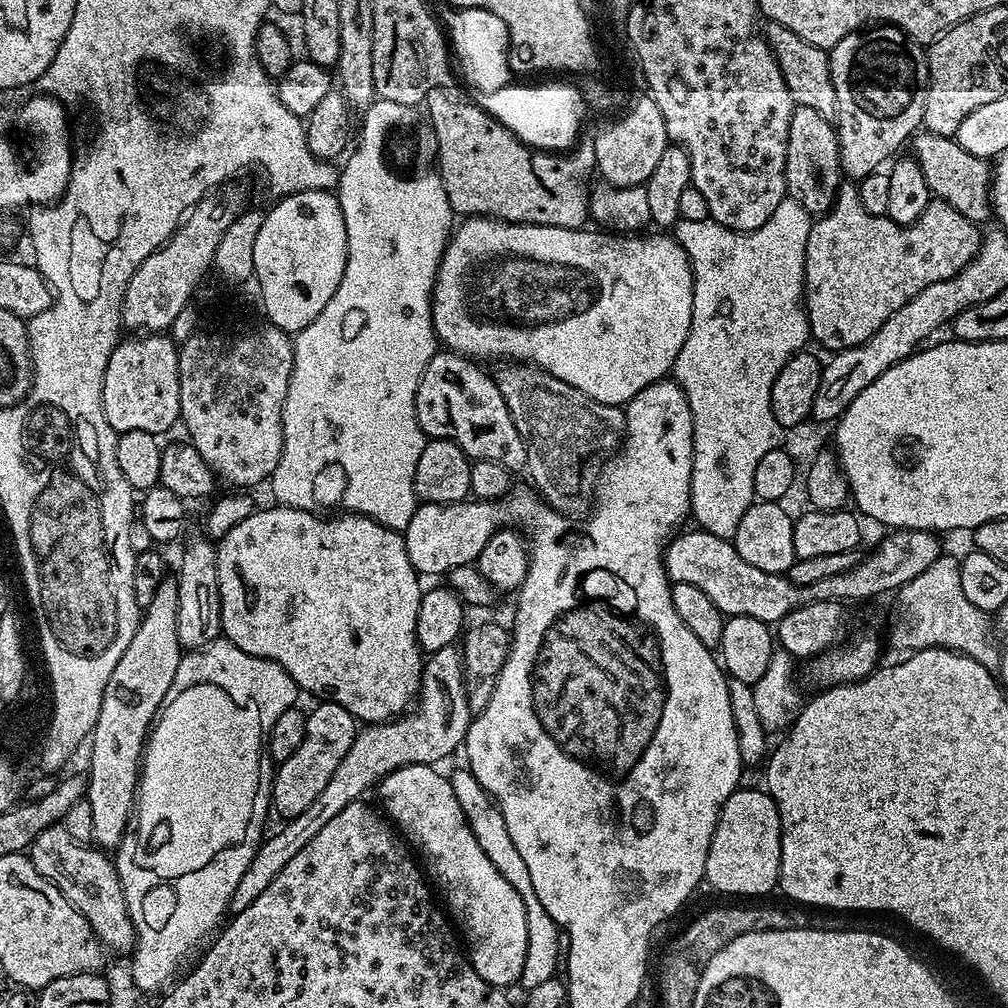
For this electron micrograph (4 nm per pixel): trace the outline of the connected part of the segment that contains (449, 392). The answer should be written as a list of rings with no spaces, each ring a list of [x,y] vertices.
[[[438,350],[430,360],[418,386],[416,395],[416,417],[425,437],[453,440],[472,462],[485,460],[498,462],[498,466],[506,466],[508,471],[516,474],[528,462],[528,447],[524,445],[522,434],[518,434],[518,426],[514,426],[514,418],[506,406],[506,398],[502,398],[502,390],[491,375],[487,376],[479,368],[475,359],[460,356],[456,352]]]

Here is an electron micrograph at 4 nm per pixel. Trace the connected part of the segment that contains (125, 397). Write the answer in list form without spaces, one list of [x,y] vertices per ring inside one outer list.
[[[136,334],[133,340],[121,339],[116,349],[110,354],[110,362],[106,368],[104,389],[102,390],[102,406],[106,414],[106,422],[113,433],[128,431],[150,432],[161,434],[167,428],[177,427],[180,420],[180,354],[177,341],[171,340],[168,334]]]

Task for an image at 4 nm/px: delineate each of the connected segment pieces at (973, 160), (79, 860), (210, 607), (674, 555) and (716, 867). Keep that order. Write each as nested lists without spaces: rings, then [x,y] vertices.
[[[925,131],[924,136],[917,135],[916,152],[914,158],[920,163],[922,174],[928,183],[928,191],[933,197],[939,198],[954,210],[958,210],[969,218],[977,218],[990,208],[990,168],[985,161],[977,156],[975,152],[968,152],[958,141],[950,136],[935,136],[930,131]]]
[[[63,823],[52,824],[42,834],[34,838],[26,855],[32,861],[34,870],[42,874],[90,922],[92,933],[100,940],[109,953],[131,953],[136,946],[136,927],[132,925],[132,915],[126,902],[126,894],[122,890],[120,876],[116,872],[115,863],[108,860],[99,847],[79,844],[64,828]]]
[[[207,535],[196,536],[185,546],[180,573],[175,573],[174,579],[178,590],[178,638],[181,649],[207,648],[222,636],[216,544]]]
[[[681,531],[667,545],[664,571],[673,585],[698,586],[698,590],[702,590],[702,594],[706,594],[706,598],[710,598],[710,602],[714,602],[714,606],[718,606],[718,610],[723,612],[725,617],[749,616],[758,618],[769,626],[775,625],[783,616],[800,607],[801,589],[793,584],[787,575],[750,566],[750,562],[746,562],[746,558],[738,554],[731,539],[715,536],[712,532],[695,531]]]
[[[741,786],[736,791],[731,792],[728,796],[728,801],[720,807],[720,817],[716,819],[716,829],[712,835],[712,841],[708,847],[708,853],[706,854],[706,866],[704,867],[704,880],[706,884],[709,884],[716,892],[725,892],[728,896],[764,896],[771,888],[775,889],[780,882],[780,833],[782,831],[782,825],[780,823],[780,811],[778,806],[774,802],[774,798],[769,796],[767,791],[761,790],[760,792],[756,788],[747,788],[747,786]]]

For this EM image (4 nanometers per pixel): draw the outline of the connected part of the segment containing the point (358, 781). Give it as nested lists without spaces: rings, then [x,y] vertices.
[[[449,646],[431,653],[424,665],[424,675],[421,677],[420,702],[424,706],[418,710],[409,711],[391,723],[368,724],[361,727],[356,733],[356,740],[346,758],[334,772],[334,778],[326,786],[326,790],[318,796],[314,806],[302,814],[291,817],[288,824],[281,832],[276,832],[272,837],[265,839],[257,848],[252,864],[246,870],[238,882],[238,886],[232,895],[230,905],[233,913],[241,912],[246,906],[262,894],[270,886],[270,882],[342,810],[346,810],[348,804],[361,799],[368,787],[379,785],[385,776],[390,775],[407,764],[431,764],[439,765],[439,760],[444,760],[452,751],[459,749],[463,743],[469,726],[474,719],[474,708],[468,694],[466,683],[466,666],[463,655],[455,647]]]

